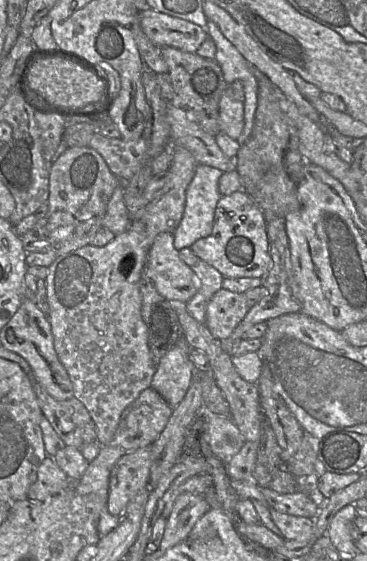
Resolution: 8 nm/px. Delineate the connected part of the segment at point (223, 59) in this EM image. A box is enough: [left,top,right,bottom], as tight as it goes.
[207,20,258,145]

